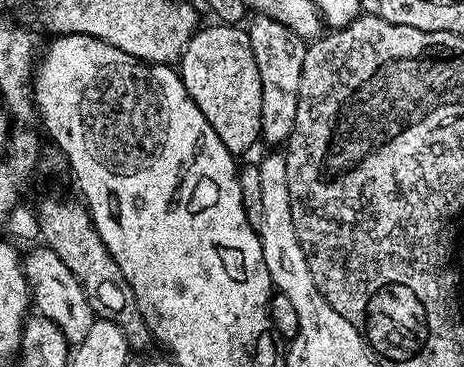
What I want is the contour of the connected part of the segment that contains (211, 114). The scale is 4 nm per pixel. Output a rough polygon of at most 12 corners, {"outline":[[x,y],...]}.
{"outline":[[203,26],[184,89],[229,151],[262,134],[249,30]]}

